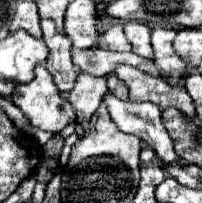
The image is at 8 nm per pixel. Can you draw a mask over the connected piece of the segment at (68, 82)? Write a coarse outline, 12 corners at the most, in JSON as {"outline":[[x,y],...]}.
{"outline":[[41,21],[49,47],[47,71],[59,91],[71,91],[77,67],[71,39],[53,21]]}

